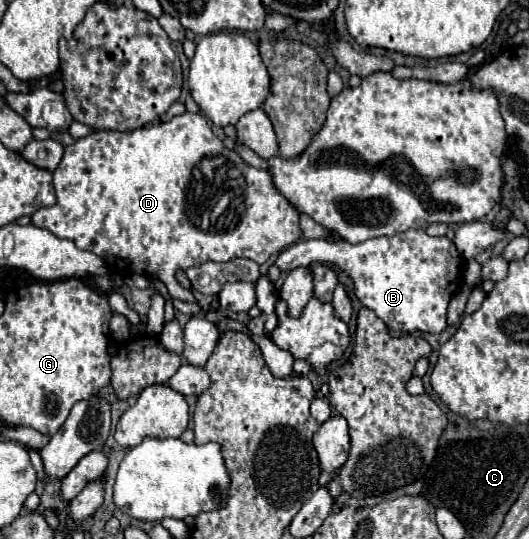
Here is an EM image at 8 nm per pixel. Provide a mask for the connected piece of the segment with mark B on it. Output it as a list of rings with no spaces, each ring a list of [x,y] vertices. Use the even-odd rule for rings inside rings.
[[[404,231],[394,237],[378,237],[368,239],[364,243],[348,243],[344,239],[328,241],[328,237],[320,239],[300,239],[292,247],[286,247],[278,259],[276,265],[280,271],[292,271],[296,267],[308,267],[310,263],[328,263],[336,265],[340,271],[344,271],[354,281],[354,295],[358,301],[372,309],[378,319],[386,323],[388,329],[400,331],[400,333],[442,333],[446,329],[446,311],[452,295],[460,287],[460,253],[456,251],[454,241],[448,237],[430,237],[426,231]]]

